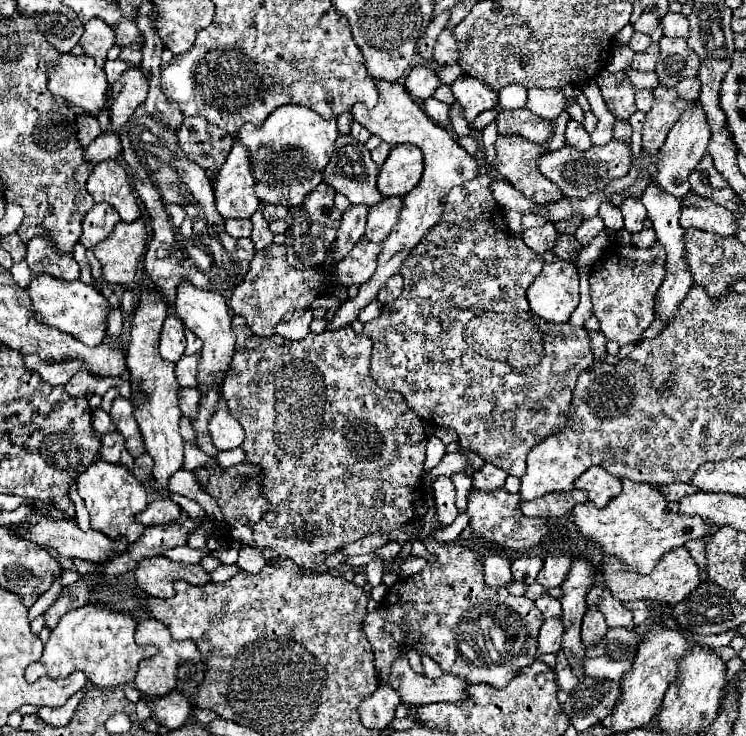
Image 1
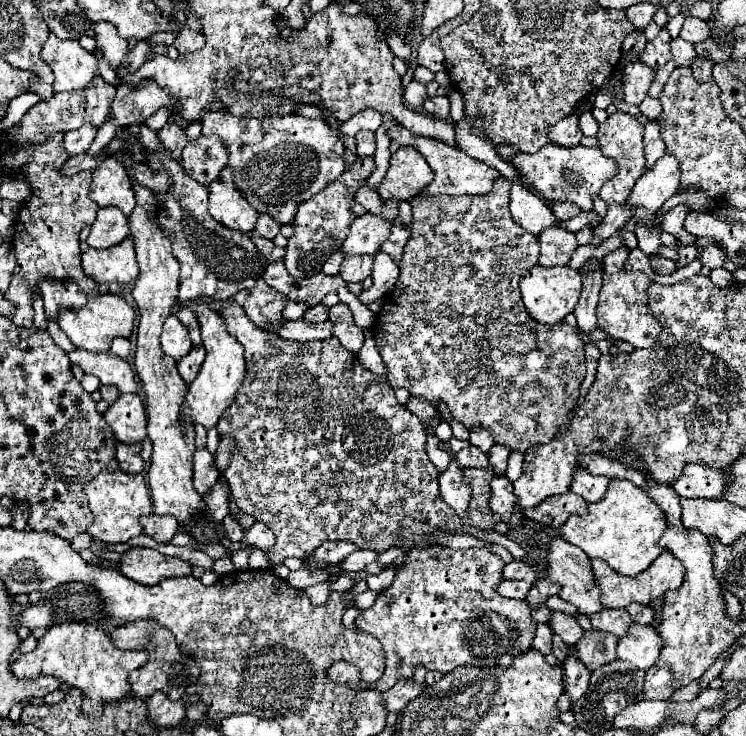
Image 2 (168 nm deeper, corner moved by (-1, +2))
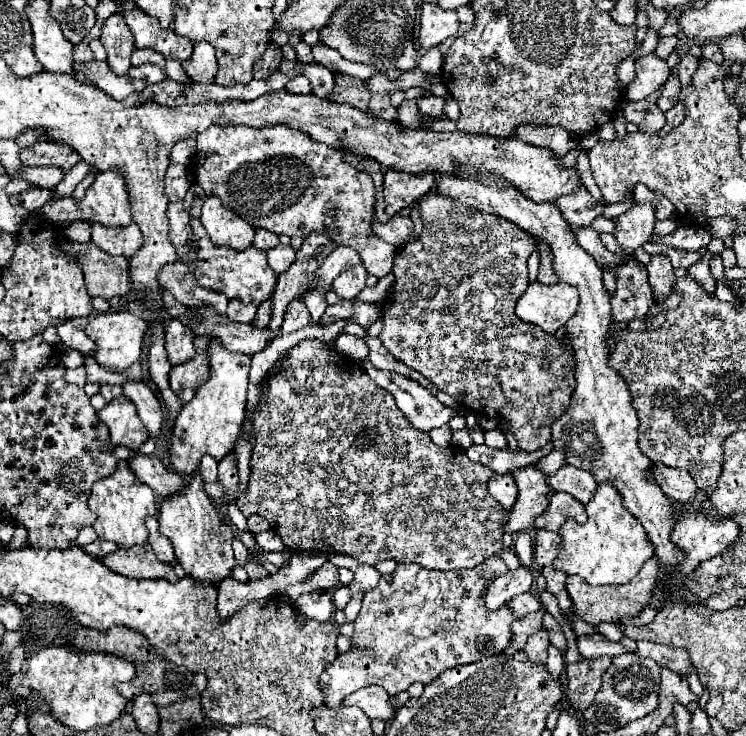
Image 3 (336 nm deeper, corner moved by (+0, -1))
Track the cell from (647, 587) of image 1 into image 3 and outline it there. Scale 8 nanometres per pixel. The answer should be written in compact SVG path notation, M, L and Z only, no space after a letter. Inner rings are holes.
M653 556L651 560L647 560L647 564L643 564L639 574L631 582L621 584L621 586L589 586L585 580L579 580L579 576L569 576L567 592L573 602L573 616L589 622L591 626L597 626L601 622L615 622L625 616L639 614L645 606L649 606L657 572L659 572L659 560Z

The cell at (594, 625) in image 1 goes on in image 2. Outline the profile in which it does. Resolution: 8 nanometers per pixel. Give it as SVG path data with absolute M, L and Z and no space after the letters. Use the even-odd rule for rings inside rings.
M584 631L582 639L576 643L578 657L584 661L584 665L594 671L600 665L610 663L616 657L616 641L618 637L608 631Z

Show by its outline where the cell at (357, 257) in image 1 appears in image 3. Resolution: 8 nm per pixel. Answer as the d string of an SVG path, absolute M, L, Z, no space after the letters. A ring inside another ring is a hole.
M357 264L335 278L333 292L343 300L353 300L365 288L365 280L367 280L367 270L363 268L363 264Z

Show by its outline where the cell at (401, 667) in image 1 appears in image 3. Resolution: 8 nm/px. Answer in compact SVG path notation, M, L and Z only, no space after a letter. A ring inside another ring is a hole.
M379 686L361 688L353 692L341 702L341 706L359 706L369 718L381 718L381 720L389 720L397 712L389 704L389 694L383 692L383 688Z

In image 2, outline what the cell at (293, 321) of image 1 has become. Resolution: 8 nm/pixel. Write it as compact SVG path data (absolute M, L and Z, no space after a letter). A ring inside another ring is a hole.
M324 305L310 307L310 309L302 315L302 319L308 321L308 323L320 323L320 321L328 319L328 307L324 307Z

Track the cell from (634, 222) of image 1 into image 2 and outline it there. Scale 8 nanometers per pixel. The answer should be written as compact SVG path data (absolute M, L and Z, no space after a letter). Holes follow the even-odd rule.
M636 225L634 233L636 233L636 239L638 239L638 249L642 249L648 257L654 257L658 253L658 247L660 247L658 229L652 229L652 227L646 227L646 225Z

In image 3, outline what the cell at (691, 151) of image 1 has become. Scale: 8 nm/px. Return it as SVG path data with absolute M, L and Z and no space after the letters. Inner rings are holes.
M633 204L631 212L617 218L617 228L613 232L623 256L633 256L653 234L655 228L655 208L651 204Z

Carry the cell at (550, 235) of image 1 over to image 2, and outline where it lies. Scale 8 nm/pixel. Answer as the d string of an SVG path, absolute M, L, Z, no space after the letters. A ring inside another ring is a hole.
M548 227L538 235L540 241L540 261L538 265L568 265L572 253L578 249L576 237L560 227Z

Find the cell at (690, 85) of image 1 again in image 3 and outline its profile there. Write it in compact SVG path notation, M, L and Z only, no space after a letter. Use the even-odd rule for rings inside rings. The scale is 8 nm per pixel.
M705 44L703 46L703 58L707 58L707 60L715 60L715 62L723 62L725 58L723 58L723 52L721 52L721 48L717 46L717 44Z

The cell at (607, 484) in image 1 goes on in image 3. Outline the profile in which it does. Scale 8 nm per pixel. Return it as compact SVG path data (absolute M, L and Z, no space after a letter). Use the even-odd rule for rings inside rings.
M561 466L553 476L547 478L547 484L551 484L553 490L557 492L567 492L571 496L575 496L579 502L587 504L587 500L591 500L591 496L595 494L597 482L589 472L577 470L575 466Z

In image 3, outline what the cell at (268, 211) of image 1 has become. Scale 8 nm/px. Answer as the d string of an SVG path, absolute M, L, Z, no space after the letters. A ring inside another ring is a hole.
M263 228L255 230L255 240L253 246L257 250L271 250L275 246L279 246L279 236L275 236L273 232L263 232Z

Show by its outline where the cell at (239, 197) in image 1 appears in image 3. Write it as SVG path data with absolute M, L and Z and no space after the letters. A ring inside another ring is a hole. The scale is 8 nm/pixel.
M215 196L205 200L199 220L217 246L229 246L241 252L253 244L255 230L245 220L239 220L239 216L227 212L227 208L223 208Z

